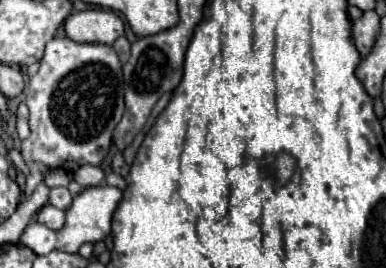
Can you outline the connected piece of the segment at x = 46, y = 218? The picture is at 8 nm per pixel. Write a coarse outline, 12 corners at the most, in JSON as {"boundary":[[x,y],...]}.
{"boundary":[[44,205],[36,219],[50,229],[62,229],[64,211]]}

